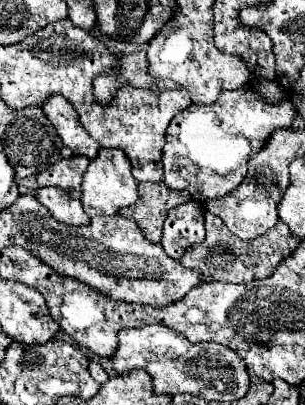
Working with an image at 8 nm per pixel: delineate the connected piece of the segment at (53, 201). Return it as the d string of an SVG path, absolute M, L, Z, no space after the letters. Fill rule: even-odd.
M41 187L37 191L37 199L61 223L67 223L67 225L87 225L89 223L89 215L83 211L81 201L71 199L61 187Z

